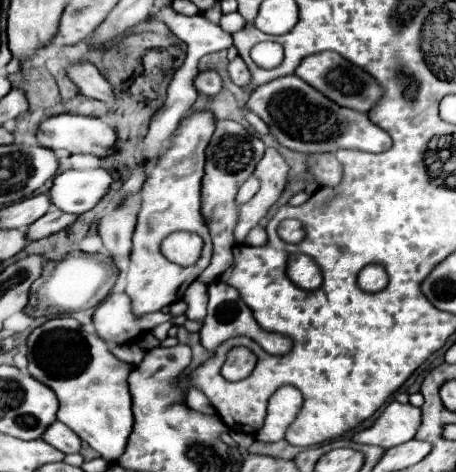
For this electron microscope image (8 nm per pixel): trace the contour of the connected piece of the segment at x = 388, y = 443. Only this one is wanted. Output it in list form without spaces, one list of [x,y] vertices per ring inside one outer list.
[[[393,400],[371,428],[361,430],[353,436],[353,442],[373,444],[387,450],[397,444],[409,442],[417,434],[419,426],[421,408],[415,408],[411,404],[399,404]]]

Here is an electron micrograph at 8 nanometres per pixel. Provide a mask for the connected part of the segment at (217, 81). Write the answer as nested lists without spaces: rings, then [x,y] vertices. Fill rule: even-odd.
[[[201,70],[201,72],[195,76],[193,86],[197,88],[199,94],[211,98],[211,96],[215,96],[215,94],[221,92],[223,82],[221,82],[221,76],[219,76],[217,70]]]

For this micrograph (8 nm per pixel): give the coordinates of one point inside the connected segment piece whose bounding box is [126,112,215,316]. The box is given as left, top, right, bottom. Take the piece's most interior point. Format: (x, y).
(171, 197)

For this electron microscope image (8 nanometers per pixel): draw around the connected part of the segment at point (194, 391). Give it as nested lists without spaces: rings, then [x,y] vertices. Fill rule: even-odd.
[[[189,388],[187,390],[187,406],[193,410],[199,410],[203,414],[215,414],[215,408],[207,400],[207,396],[199,388]]]

